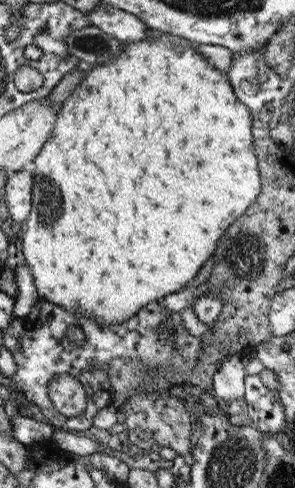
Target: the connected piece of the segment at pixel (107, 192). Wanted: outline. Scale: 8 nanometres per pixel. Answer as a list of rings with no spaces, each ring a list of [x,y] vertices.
[[[152,30],[153,33],[147,37],[147,39],[141,39],[141,41],[127,43],[122,42],[123,47],[120,48],[118,56],[111,58],[108,62],[99,66],[93,65],[87,67],[87,74],[81,79],[81,83],[77,85],[77,88],[69,95],[67,100],[64,100],[60,104],[59,112],[57,112],[57,119],[55,119],[55,126],[51,135],[47,139],[47,142],[43,145],[39,154],[35,157],[35,169],[33,171],[33,191],[32,191],[32,208],[27,220],[23,223],[23,231],[20,234],[18,244],[21,248],[21,255],[25,258],[25,264],[31,269],[31,275],[33,275],[33,281],[35,281],[35,289],[40,298],[47,299],[49,302],[53,302],[61,307],[65,307],[67,311],[75,313],[80,316],[98,319],[104,324],[123,323],[127,319],[137,315],[141,309],[145,308],[145,305],[149,303],[159,301],[163,297],[173,294],[191,284],[193,279],[197,276],[203,263],[216,252],[217,240],[223,236],[223,232],[235,222],[253,203],[257,202],[262,189],[262,182],[260,176],[260,170],[258,168],[258,155],[256,154],[255,139],[252,135],[252,122],[251,109],[245,103],[239,100],[239,97],[233,91],[233,85],[228,79],[228,75],[215,69],[198,50],[195,48],[195,44],[187,40],[186,38],[179,37],[177,35]]]

